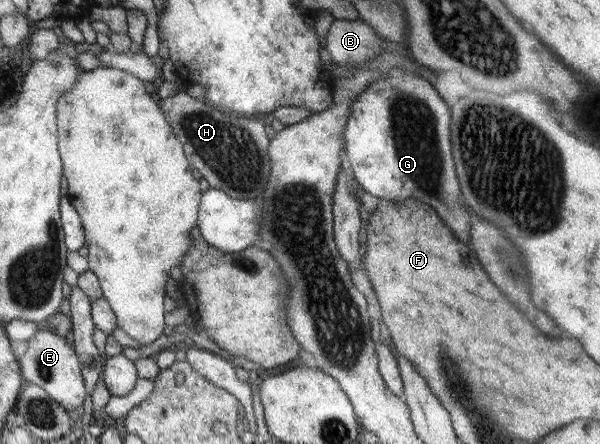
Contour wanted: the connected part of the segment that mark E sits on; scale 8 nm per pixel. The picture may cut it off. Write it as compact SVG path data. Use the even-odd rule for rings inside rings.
M39 325L27 343L27 348L18 361L23 382L42 388L49 398L71 415L79 413L83 402L84 382L69 337L57 336L46 326Z

